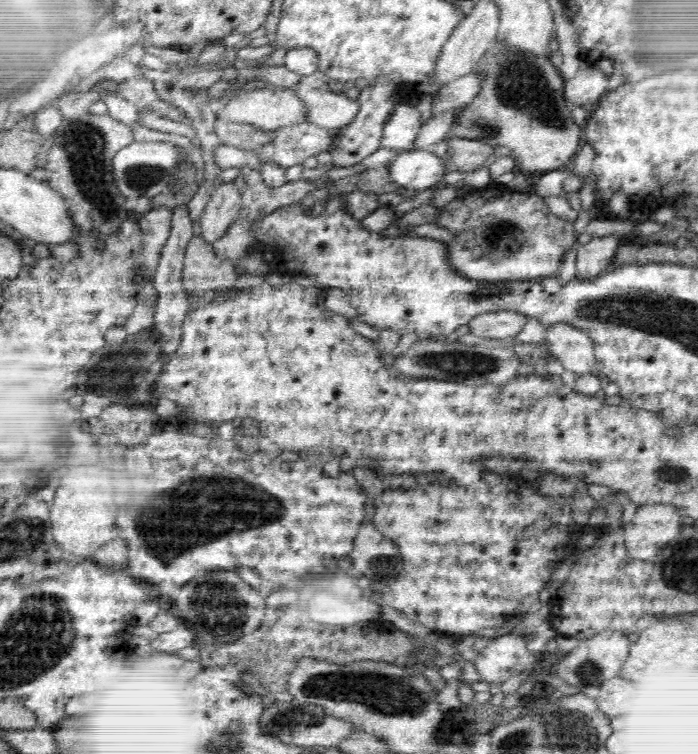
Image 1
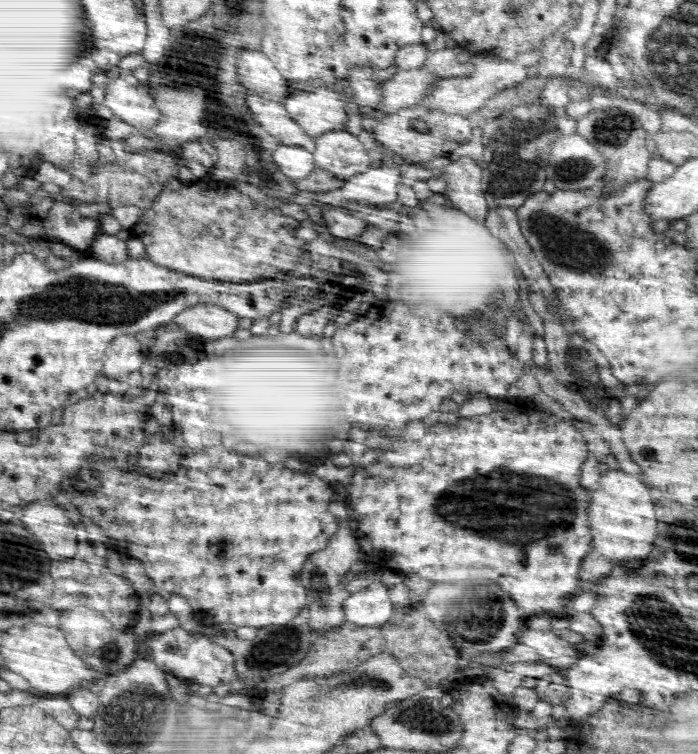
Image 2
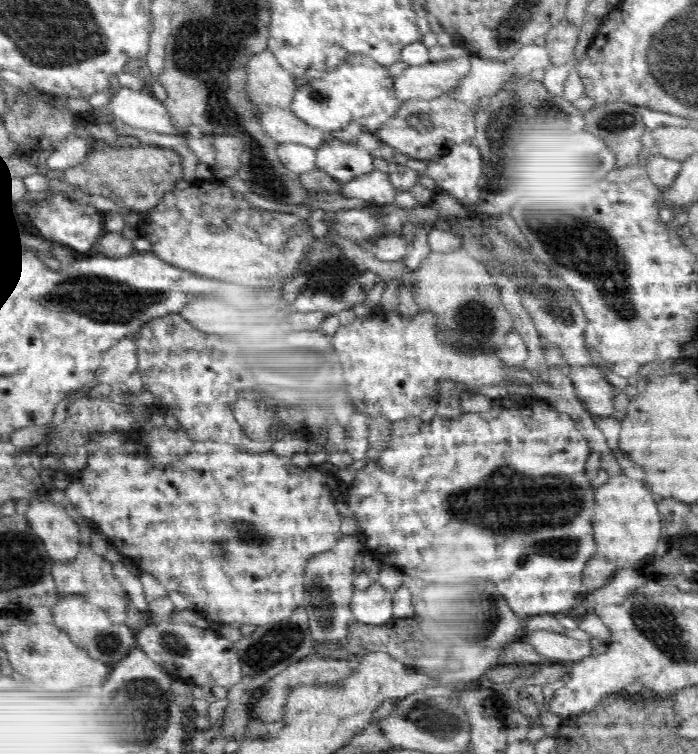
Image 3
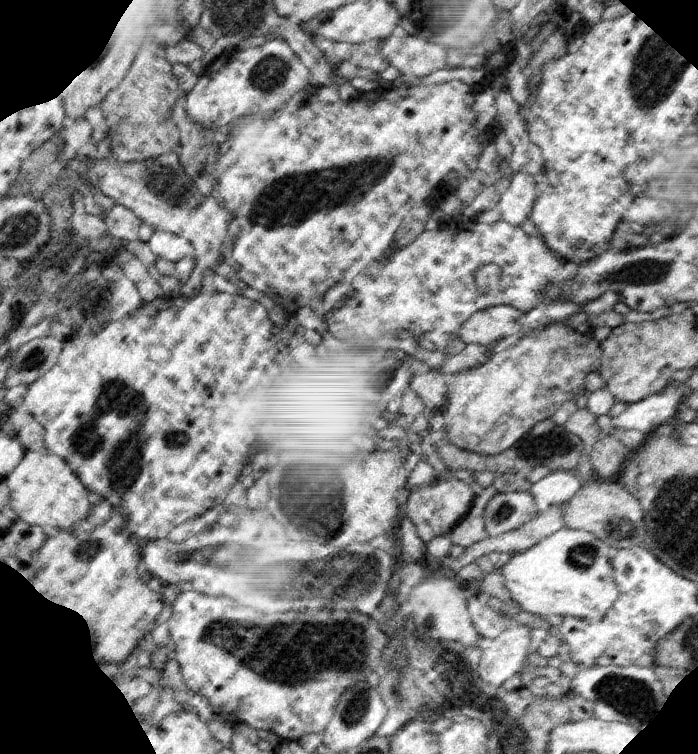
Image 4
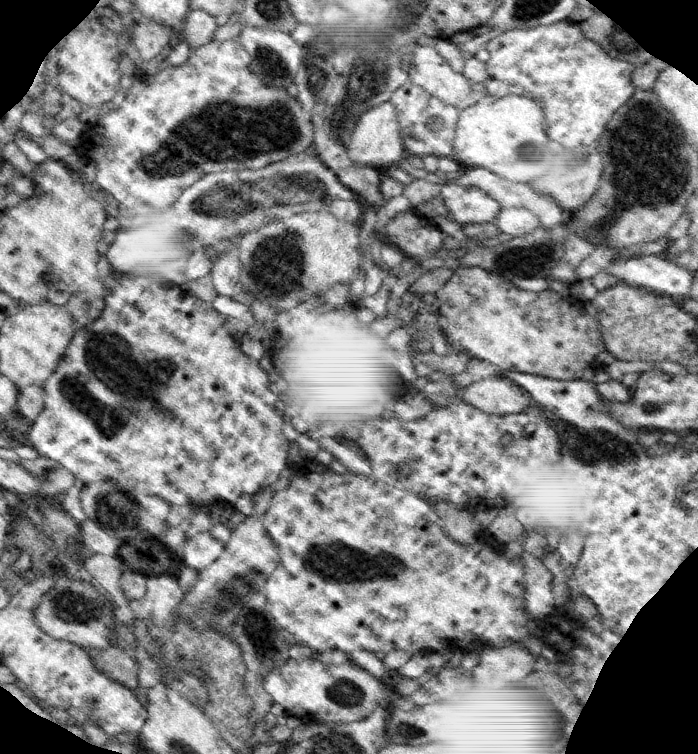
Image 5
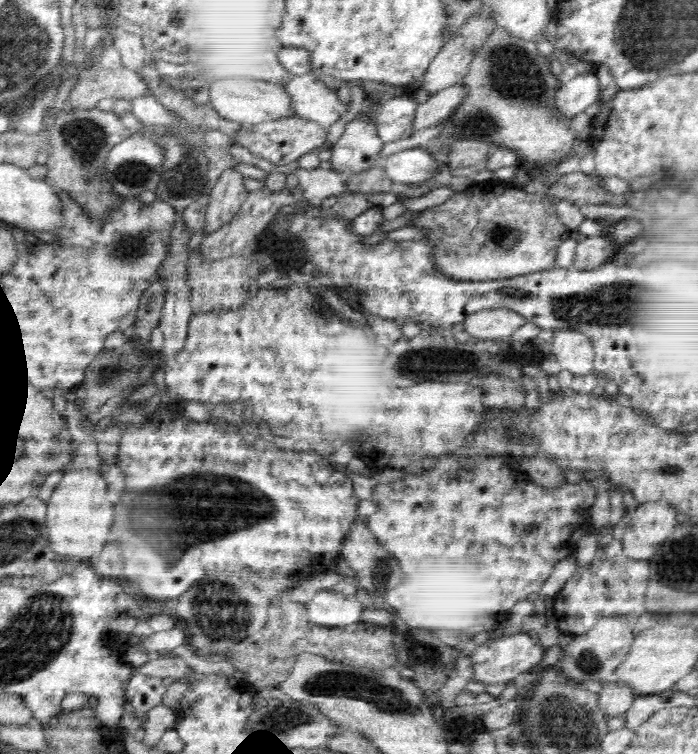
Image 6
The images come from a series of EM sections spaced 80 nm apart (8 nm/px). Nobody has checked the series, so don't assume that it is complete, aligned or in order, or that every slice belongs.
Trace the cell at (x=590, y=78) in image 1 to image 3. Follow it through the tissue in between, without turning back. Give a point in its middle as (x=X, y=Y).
(x=141, y=109)

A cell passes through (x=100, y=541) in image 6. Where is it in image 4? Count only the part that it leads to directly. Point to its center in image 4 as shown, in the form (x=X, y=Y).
(x=45, y=490)

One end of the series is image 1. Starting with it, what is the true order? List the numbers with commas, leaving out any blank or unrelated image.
1, 6, 2, 3, 5, 4

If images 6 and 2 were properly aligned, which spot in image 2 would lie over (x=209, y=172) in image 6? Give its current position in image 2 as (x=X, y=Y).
(x=488, y=172)

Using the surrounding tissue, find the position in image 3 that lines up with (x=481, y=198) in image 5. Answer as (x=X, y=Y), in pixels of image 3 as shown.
(x=339, y=154)

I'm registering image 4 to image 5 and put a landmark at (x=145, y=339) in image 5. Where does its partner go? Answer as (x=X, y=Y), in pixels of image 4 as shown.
(x=163, y=465)

